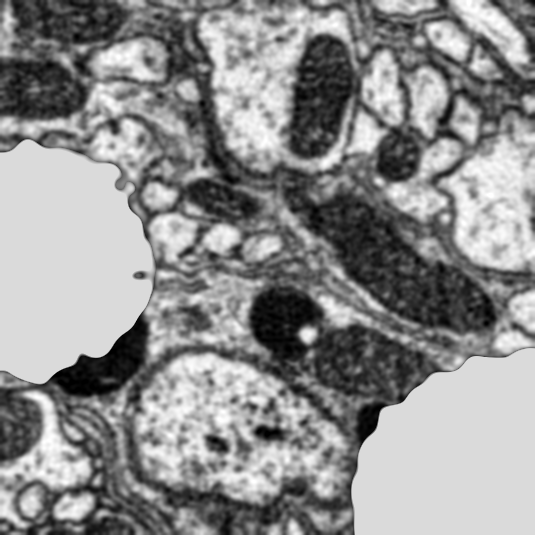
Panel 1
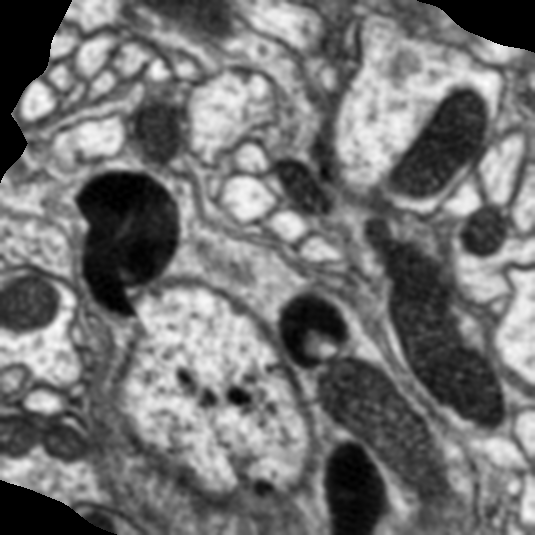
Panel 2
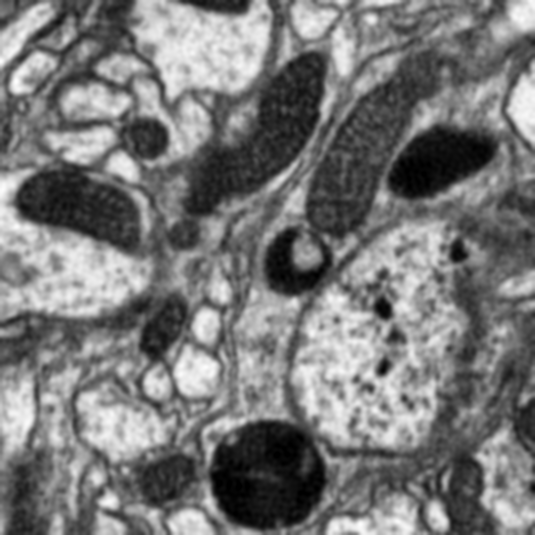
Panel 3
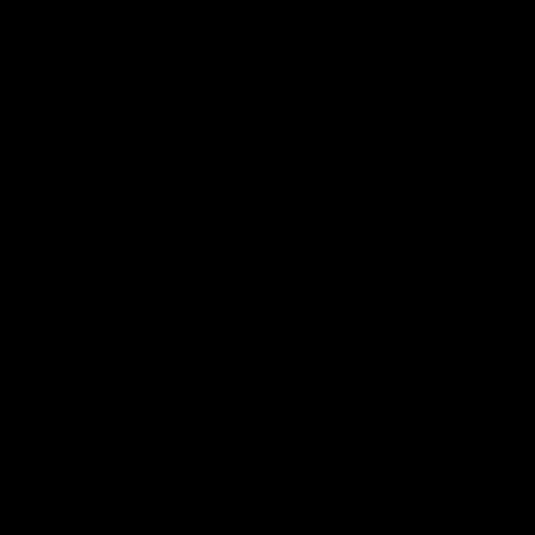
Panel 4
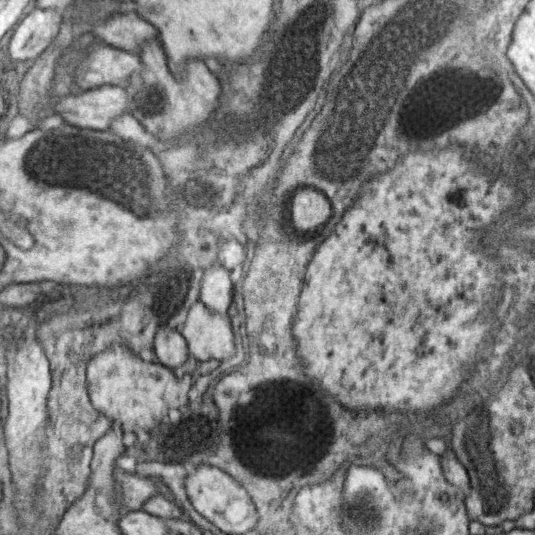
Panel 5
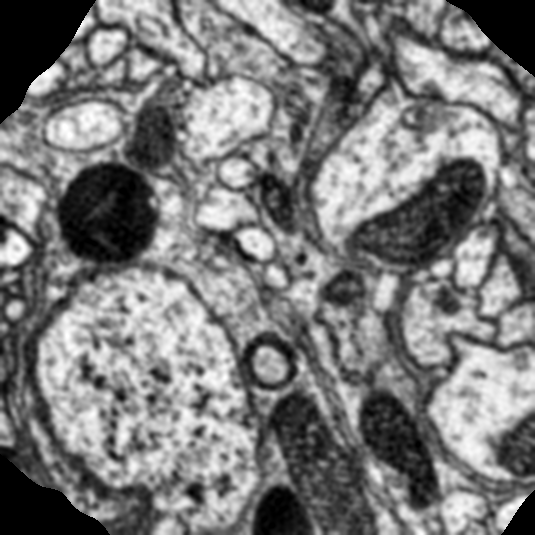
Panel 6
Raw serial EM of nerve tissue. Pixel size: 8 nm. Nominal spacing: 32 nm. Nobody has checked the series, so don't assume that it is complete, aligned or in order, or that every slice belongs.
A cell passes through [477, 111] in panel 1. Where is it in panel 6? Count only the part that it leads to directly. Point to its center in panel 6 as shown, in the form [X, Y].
[518, 325]

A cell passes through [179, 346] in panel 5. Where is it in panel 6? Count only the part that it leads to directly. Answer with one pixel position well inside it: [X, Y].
[235, 171]

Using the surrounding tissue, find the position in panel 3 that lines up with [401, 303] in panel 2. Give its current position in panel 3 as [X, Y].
[238, 189]

